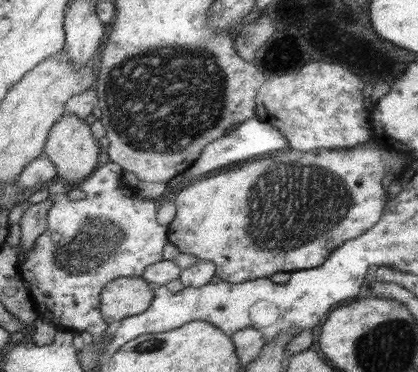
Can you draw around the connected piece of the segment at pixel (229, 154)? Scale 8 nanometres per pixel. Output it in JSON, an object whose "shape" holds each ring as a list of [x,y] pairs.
{"shape":[[[253,117],[253,119],[244,121],[242,125],[236,126],[236,129],[232,130],[230,135],[220,137],[218,141],[212,141],[210,145],[206,145],[206,153],[202,153],[198,161],[182,173],[182,179],[188,181],[194,175],[204,175],[204,173],[220,169],[224,165],[232,165],[232,163],[246,161],[246,159],[256,159],[256,157],[266,155],[270,151],[287,149],[289,141],[282,135],[281,131],[274,128],[270,123],[260,121],[258,117]]]}

